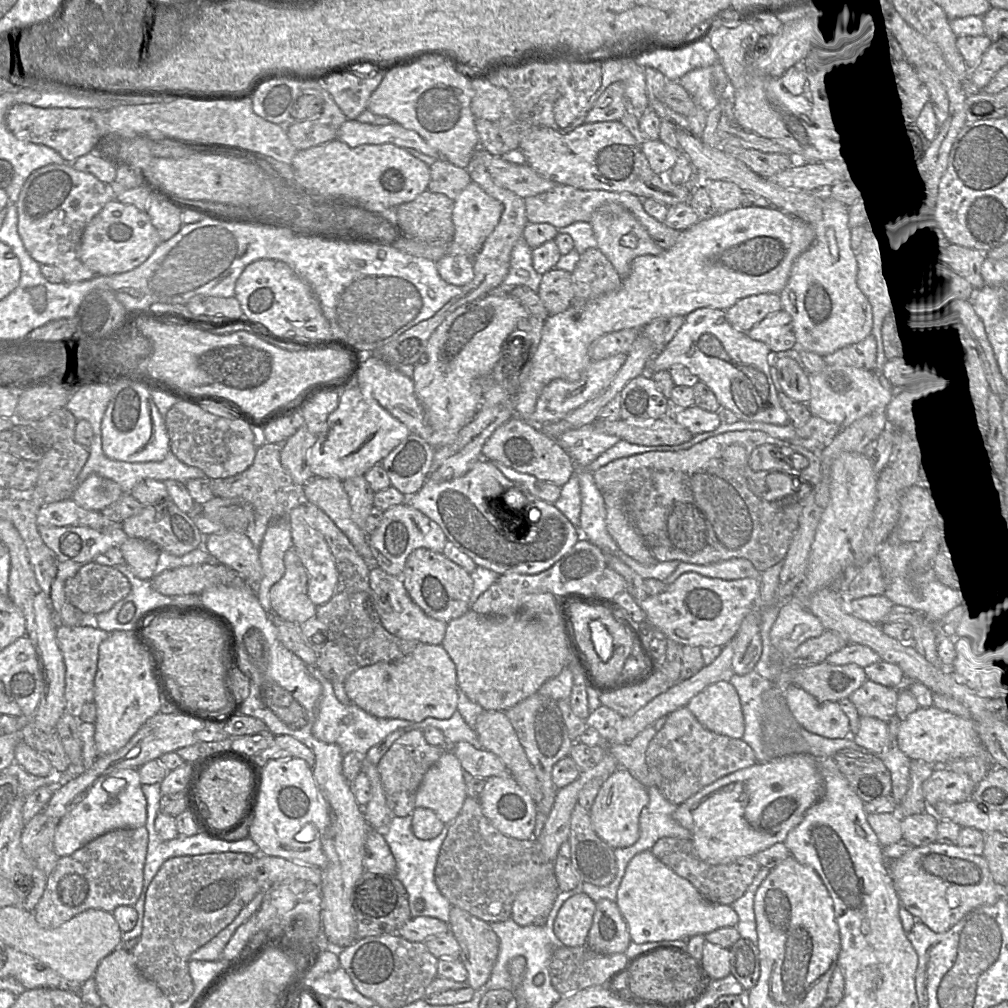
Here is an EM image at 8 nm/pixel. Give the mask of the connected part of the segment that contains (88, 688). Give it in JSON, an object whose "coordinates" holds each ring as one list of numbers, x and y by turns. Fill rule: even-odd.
{"coordinates":[[60,625,56,630,56,640,65,664,65,700,66,711,80,717,84,704,94,700,94,679,97,671,100,644,109,633,88,625]]}

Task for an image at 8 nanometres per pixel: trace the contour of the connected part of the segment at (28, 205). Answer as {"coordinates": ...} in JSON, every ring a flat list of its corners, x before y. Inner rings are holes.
{"coordinates":[[72,163,49,164,34,171,25,181,18,201,18,233,22,242,39,264,47,264,60,269,65,283,76,283,94,278,96,274,80,259,80,244,83,232,90,221,110,201,116,199,111,184,103,183,95,176,76,170]]}

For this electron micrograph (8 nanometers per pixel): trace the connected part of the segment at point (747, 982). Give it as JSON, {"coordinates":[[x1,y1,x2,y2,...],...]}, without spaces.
{"coordinates":[[740,938,730,952,730,973,745,991,751,990,759,979,760,959,757,945,748,939]]}

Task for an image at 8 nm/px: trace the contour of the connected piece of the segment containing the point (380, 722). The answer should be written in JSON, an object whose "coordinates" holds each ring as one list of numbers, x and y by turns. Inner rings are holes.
{"coordinates":[[309,667,309,672,322,686,322,695,317,706,317,718,312,728,312,734,320,741,338,745,343,756,350,752,365,755,372,746,382,741,393,731,412,724,404,719,375,717,353,703,342,704,335,696,331,681,325,678,316,667],[345,718,349,723,344,722]]}

